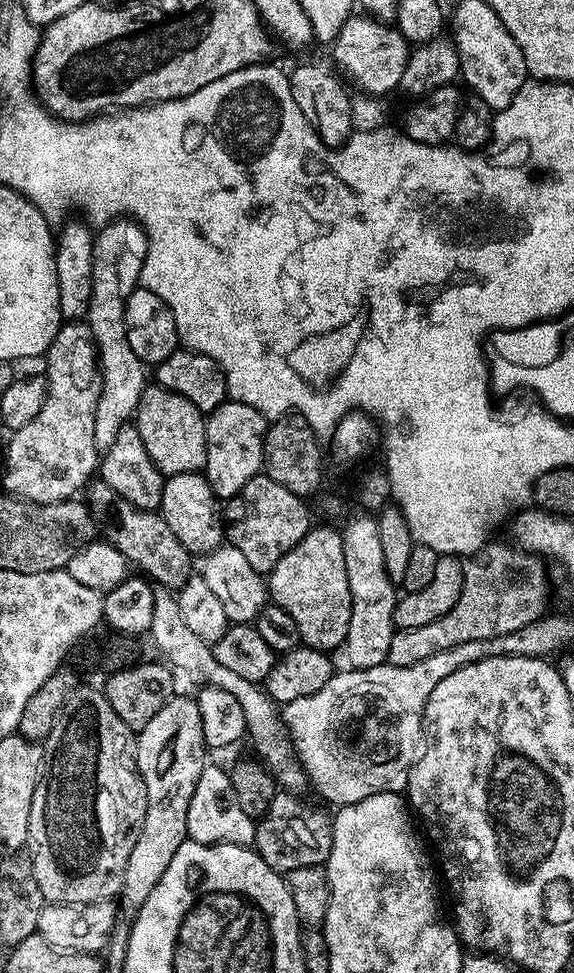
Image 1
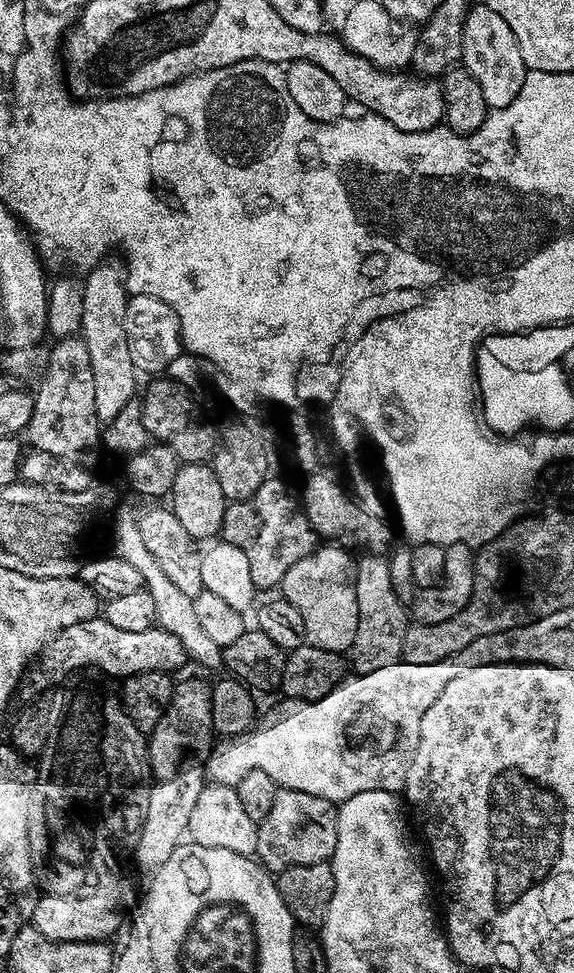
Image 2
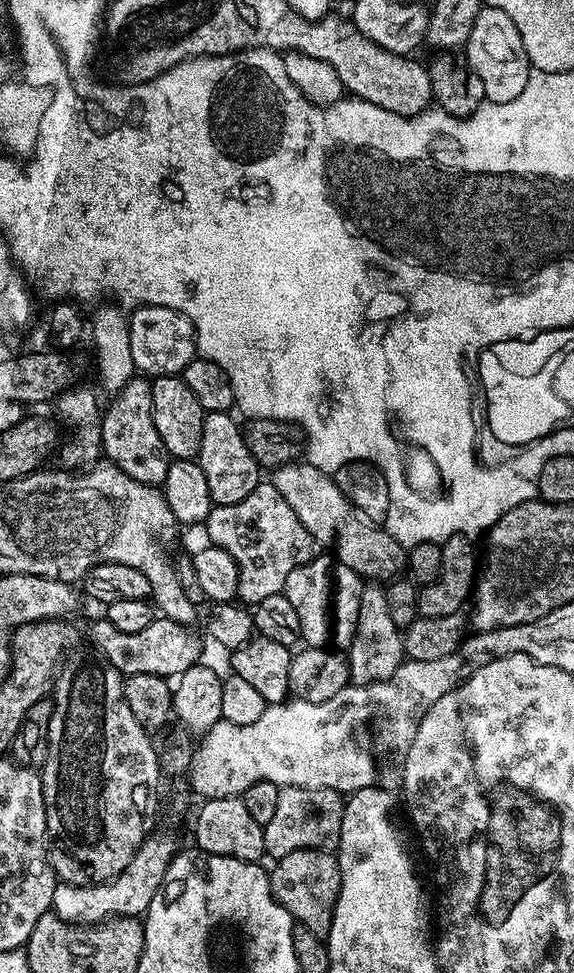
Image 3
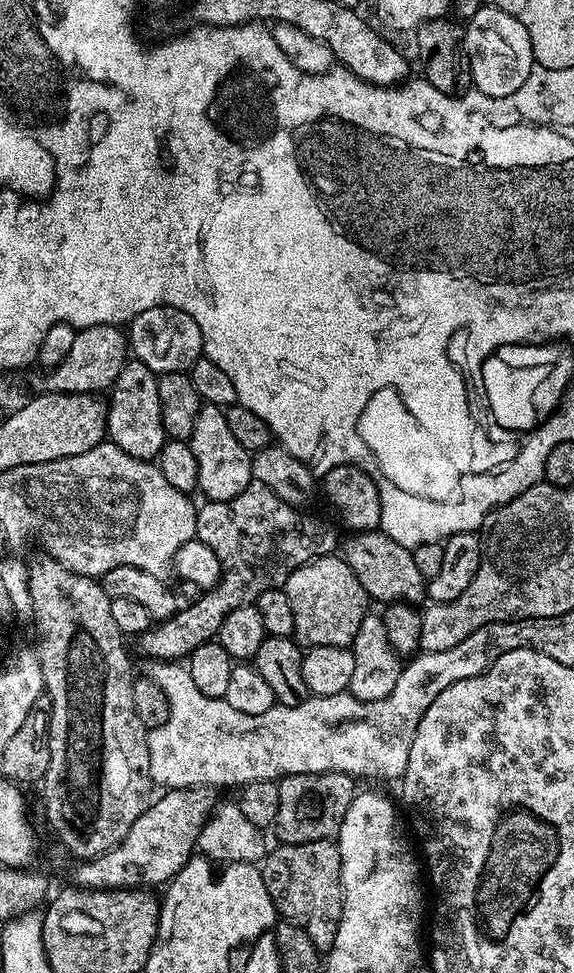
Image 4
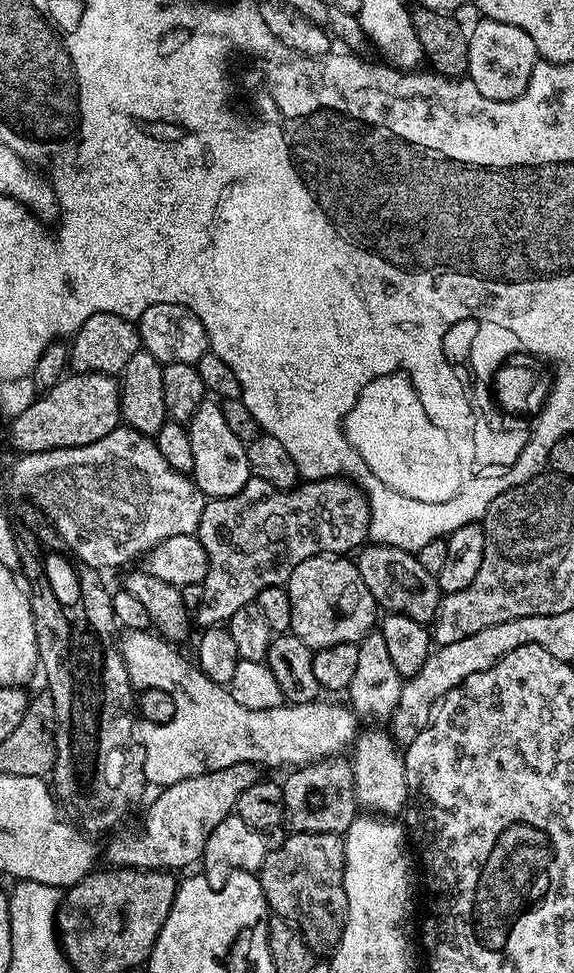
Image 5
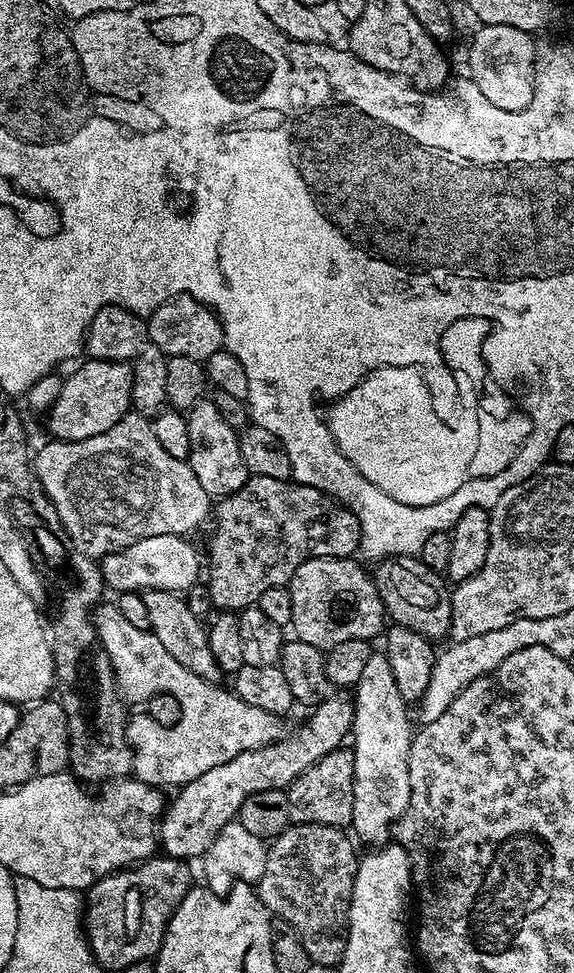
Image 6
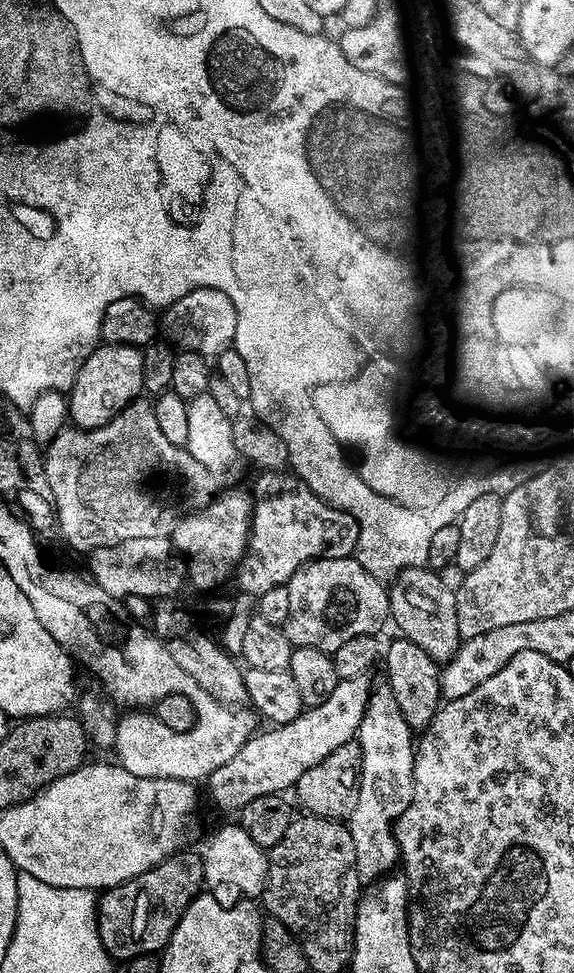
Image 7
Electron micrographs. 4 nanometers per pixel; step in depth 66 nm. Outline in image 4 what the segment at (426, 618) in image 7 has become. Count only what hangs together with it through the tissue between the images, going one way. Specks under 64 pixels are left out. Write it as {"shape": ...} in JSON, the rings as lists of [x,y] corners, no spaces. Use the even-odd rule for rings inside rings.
{"shape":[[[379,530],[351,533],[344,544],[343,559],[355,572],[359,585],[369,599],[389,603],[421,603],[427,597],[427,585],[424,576],[414,563],[411,549],[395,542],[385,532]]]}

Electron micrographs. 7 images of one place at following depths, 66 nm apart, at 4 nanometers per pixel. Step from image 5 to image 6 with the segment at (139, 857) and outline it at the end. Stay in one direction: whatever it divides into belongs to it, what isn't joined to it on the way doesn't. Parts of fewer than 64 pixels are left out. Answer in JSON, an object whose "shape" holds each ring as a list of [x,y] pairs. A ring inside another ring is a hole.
{"shape":[[[348,694],[336,695],[340,696],[329,695],[321,704],[315,705],[309,711],[312,713],[308,721],[297,732],[289,731],[273,744],[246,750],[238,754],[238,758],[230,758],[230,762],[222,762],[222,766],[214,766],[214,770],[206,770],[206,774],[183,785],[173,800],[171,797],[160,817],[158,844],[163,855],[185,862],[192,862],[195,856],[196,859],[203,857],[222,826],[237,819],[237,812],[248,795],[276,788],[286,790],[298,774],[341,747],[352,730],[354,700]]]}

